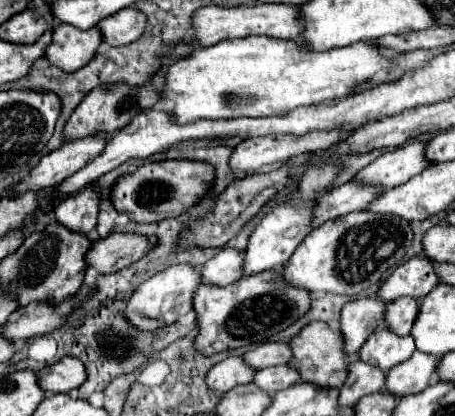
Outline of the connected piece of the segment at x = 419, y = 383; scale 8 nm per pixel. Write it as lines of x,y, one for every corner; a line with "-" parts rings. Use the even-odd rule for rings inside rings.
415,351
405,363
399,363
385,373
385,389
397,399
409,393
419,393
431,383
435,367
437,357

